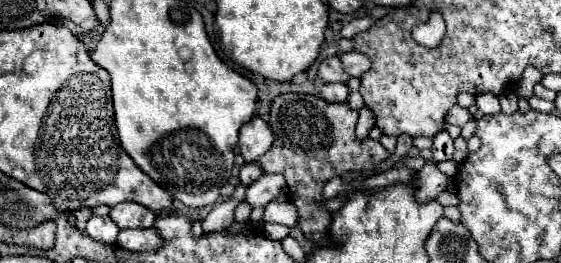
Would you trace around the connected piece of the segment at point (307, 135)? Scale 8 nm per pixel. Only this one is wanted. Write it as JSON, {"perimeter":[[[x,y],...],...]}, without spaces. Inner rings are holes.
{"perimeter":[[[280,94],[272,102],[268,124],[274,132],[274,144],[256,162],[264,174],[282,174],[286,178],[288,196],[292,200],[302,198],[304,210],[298,210],[298,226],[312,242],[328,242],[326,234],[330,226],[330,212],[322,208],[324,182],[348,170],[372,172],[376,164],[390,156],[388,150],[376,140],[366,138],[358,142],[354,136],[356,122],[358,112],[348,108],[348,104],[330,104],[312,94]]]}

